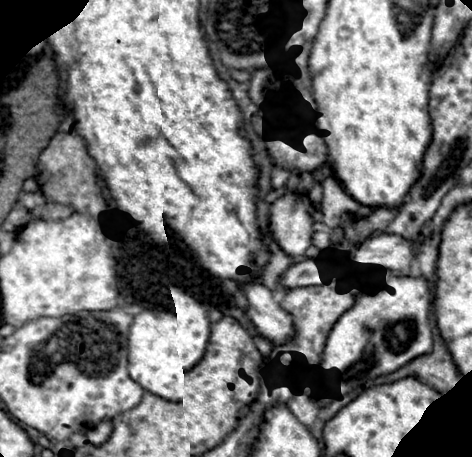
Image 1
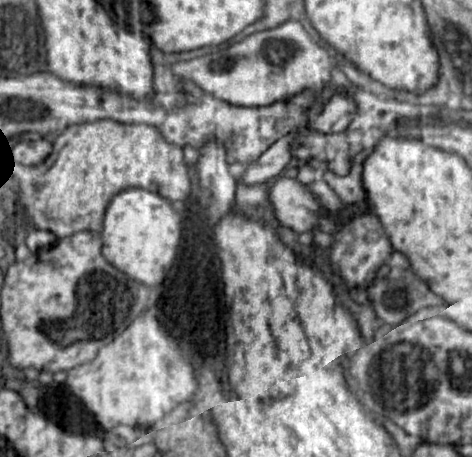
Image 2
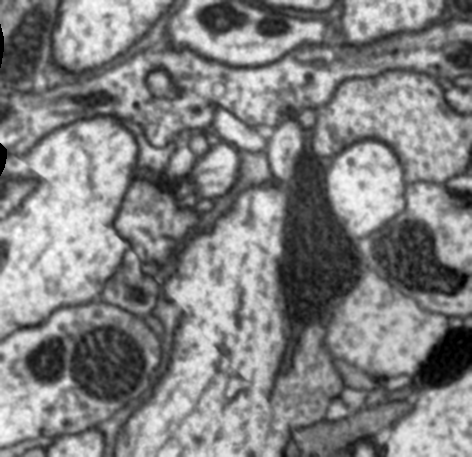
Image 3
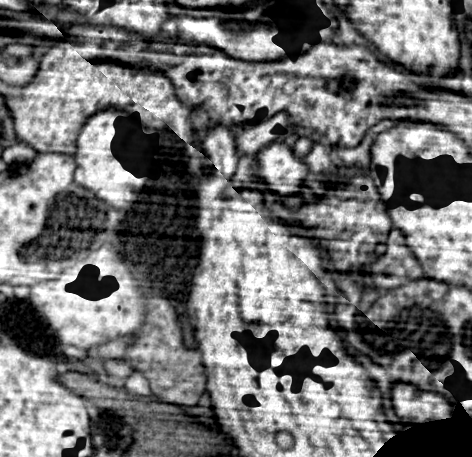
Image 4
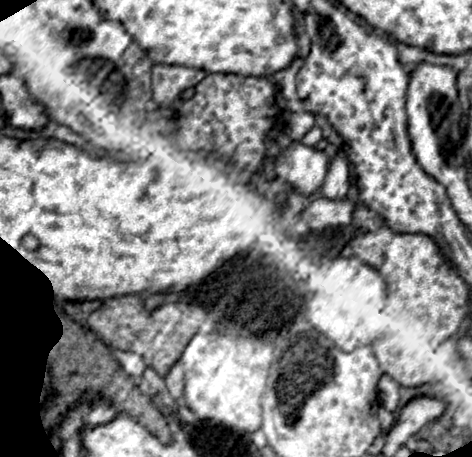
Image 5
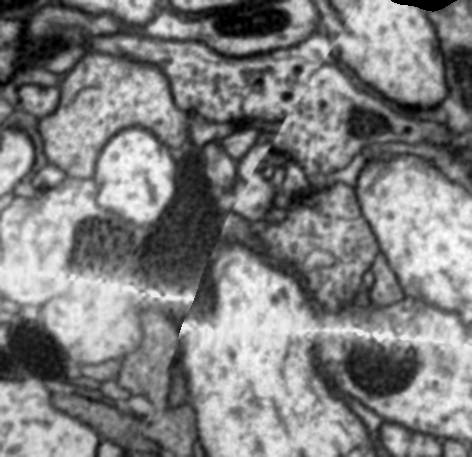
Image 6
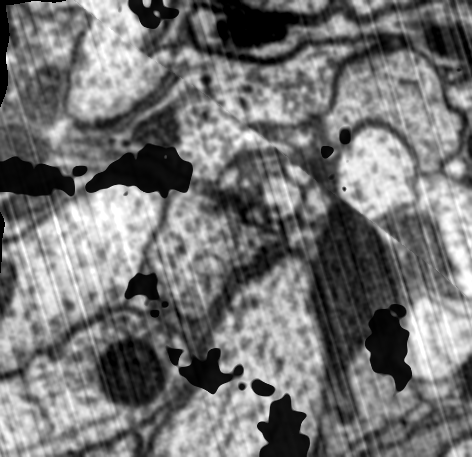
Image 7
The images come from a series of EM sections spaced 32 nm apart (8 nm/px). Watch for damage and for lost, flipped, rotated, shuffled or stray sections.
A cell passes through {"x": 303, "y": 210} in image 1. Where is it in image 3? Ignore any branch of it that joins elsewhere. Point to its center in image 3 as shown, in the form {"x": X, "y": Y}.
{"x": 217, "y": 172}

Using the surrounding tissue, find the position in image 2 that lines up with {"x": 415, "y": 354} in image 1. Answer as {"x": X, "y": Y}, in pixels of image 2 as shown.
{"x": 278, "y": 26}

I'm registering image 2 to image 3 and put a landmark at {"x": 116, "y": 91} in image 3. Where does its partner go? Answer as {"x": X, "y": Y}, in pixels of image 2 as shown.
{"x": 381, "y": 119}

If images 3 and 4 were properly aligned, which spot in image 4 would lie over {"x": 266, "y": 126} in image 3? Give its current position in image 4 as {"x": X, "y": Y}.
{"x": 239, "y": 123}

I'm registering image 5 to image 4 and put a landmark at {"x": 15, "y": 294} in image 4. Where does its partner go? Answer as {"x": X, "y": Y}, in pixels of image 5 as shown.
{"x": 257, "y": 446}

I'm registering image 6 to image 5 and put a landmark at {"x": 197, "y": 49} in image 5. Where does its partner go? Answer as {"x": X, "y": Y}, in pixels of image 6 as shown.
{"x": 404, "y": 251}

